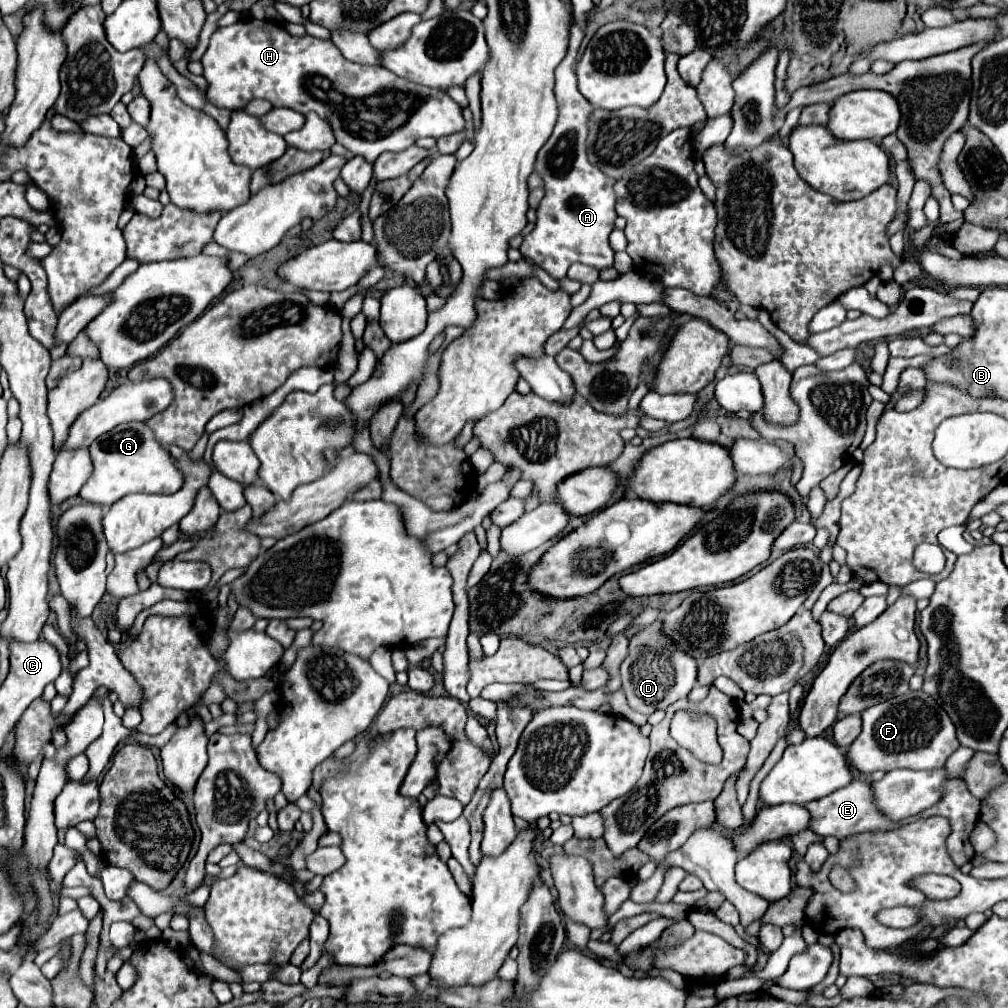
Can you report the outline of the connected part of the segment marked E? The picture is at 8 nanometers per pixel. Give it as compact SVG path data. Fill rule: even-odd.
M851 781L847 787L837 789L837 791L833 791L833 793L827 795L827 797L821 797L821 799L815 799L815 801L805 803L805 809L807 809L809 815L811 815L809 829L811 829L815 835L819 835L819 837L829 837L829 835L831 835L831 837L837 837L839 841L843 841L843 839L847 839L847 837L851 837L851 835L867 833L867 831L893 831L895 827L899 827L899 825L895 825L895 823L889 823L885 817L881 817L881 813L873 807L871 785L865 783L865 781Z

